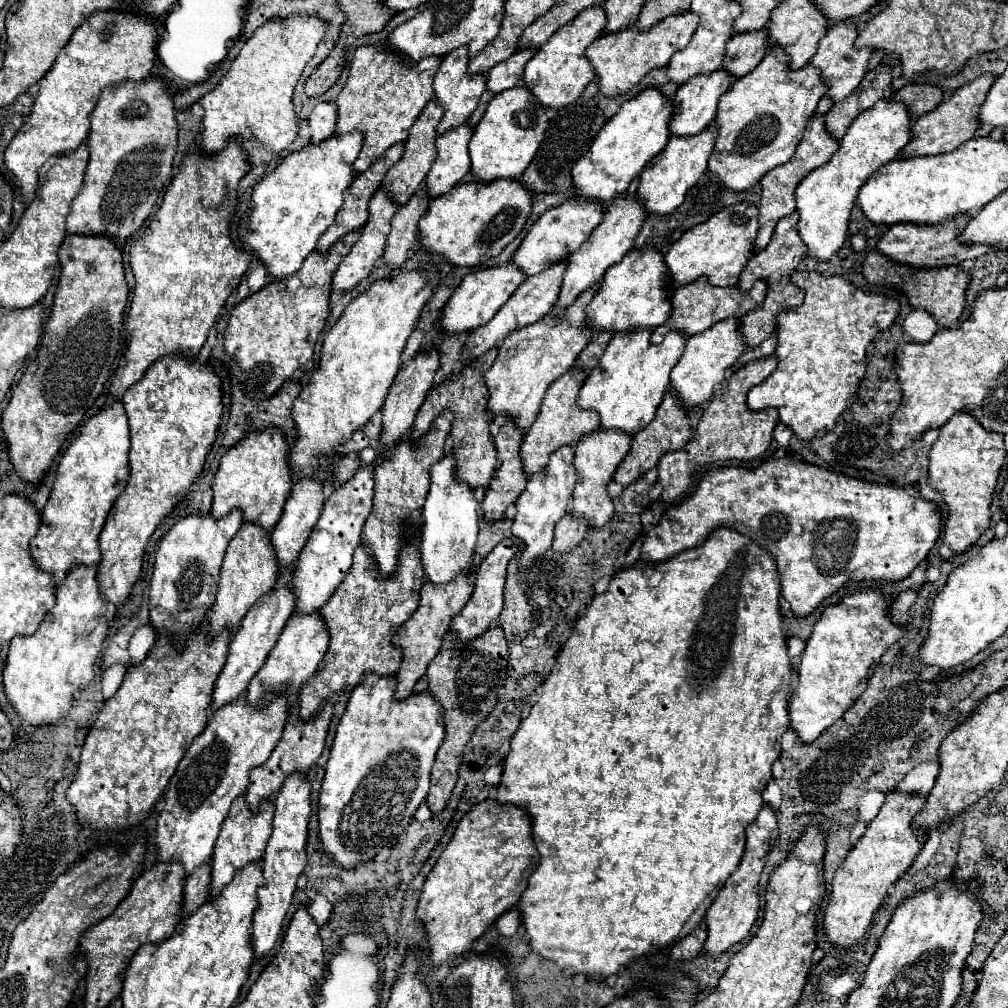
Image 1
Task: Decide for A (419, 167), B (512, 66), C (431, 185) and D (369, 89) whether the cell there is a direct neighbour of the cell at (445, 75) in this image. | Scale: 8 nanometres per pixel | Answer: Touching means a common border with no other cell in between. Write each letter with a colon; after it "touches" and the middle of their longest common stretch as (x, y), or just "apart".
A: touches (441, 117)
B: touches (485, 82)
C: touches (451, 129)
D: touches (434, 78)

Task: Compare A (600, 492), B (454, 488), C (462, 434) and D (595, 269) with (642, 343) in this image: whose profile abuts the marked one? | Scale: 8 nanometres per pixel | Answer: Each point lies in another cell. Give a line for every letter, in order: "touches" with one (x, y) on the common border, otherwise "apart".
A: touches (616, 428)
B: apart
C: apart
D: apart

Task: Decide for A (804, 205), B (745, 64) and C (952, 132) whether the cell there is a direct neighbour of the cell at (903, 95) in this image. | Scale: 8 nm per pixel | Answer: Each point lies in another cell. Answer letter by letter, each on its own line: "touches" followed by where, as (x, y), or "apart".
A: touches (905, 106)
B: apart
C: touches (930, 110)

